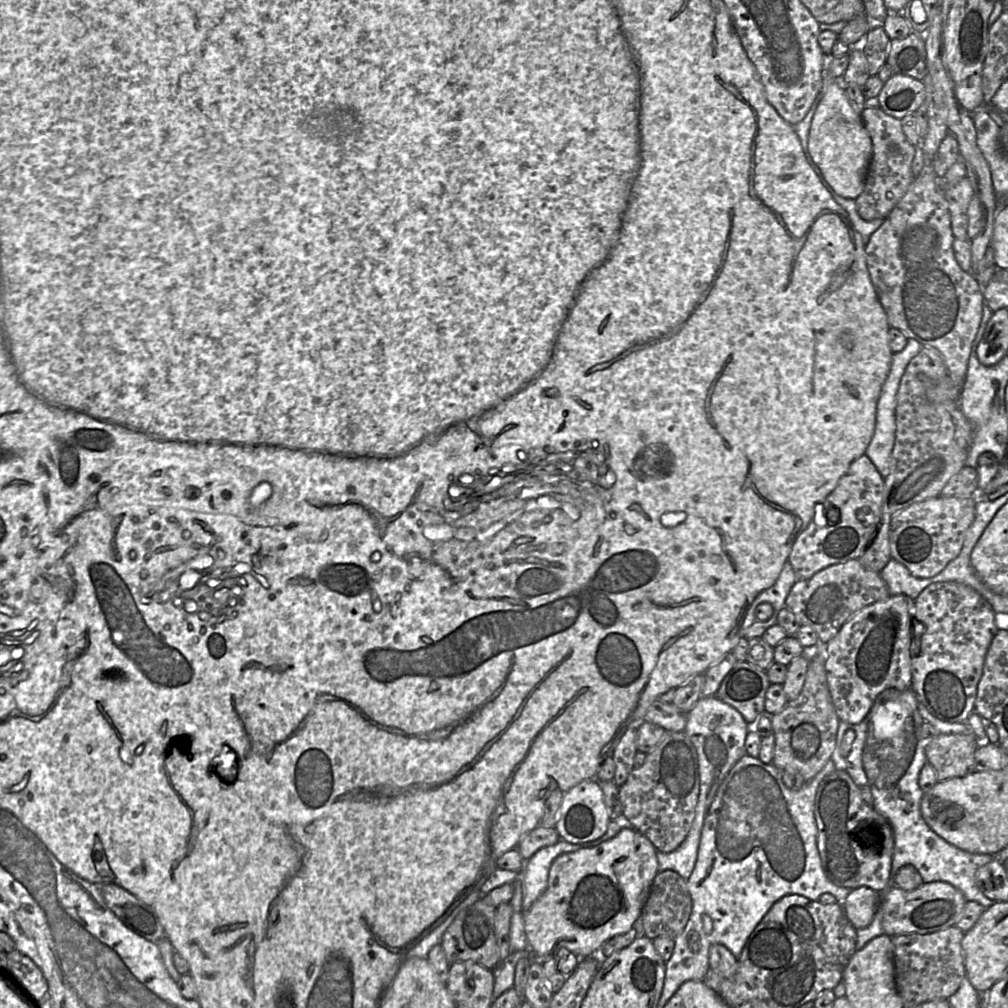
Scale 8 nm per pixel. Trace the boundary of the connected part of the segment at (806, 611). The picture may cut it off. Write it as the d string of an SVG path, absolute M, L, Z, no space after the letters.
M853 559L828 566L808 580L797 580L785 604L800 625L812 627L819 636L819 642L828 643L857 611L889 596L888 587L880 574L863 567L859 559Z

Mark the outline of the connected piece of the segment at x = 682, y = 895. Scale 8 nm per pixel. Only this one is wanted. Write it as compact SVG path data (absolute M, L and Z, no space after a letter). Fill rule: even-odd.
M673 870L658 872L653 880L642 911L645 936L651 940L660 936L675 940L690 918L692 905L692 898L687 888L687 880Z

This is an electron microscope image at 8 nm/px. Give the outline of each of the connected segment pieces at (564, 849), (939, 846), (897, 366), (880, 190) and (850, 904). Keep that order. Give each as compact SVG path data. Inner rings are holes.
M560 839L554 845L541 848L525 862L520 872L520 879L523 885L522 908L524 913L531 908L533 903L546 890L549 870L553 861L564 853L575 852L585 848L585 845L585 843L574 844Z
M912 688L907 690L886 689L877 698L868 715L858 724L839 722L836 745L831 756L836 769L853 768L861 773L864 779L864 786L867 786L873 796L872 807L890 823L894 835L894 849L891 862L890 886L894 886L894 878L897 871L904 865L914 866L920 873L924 883L934 881L947 882L960 890L967 901L976 901L983 907L996 903L996 901L986 897L978 888L975 882L975 873L983 865L995 860L994 854L974 854L957 848L942 837L937 835L925 822L921 815L920 803L923 797L923 790L919 786L920 771L927 762L925 755L926 740L921 737L921 725L926 721L930 723L942 734L968 734L972 733L966 722L950 723L945 722L932 715L924 704L918 699ZM848 730L855 732L855 739L852 743L851 751L847 757L841 754L841 746L845 733Z
M908 339L902 351L893 353L890 371L882 386L877 404L875 431L865 454L883 478L889 475L891 468L896 431L895 409L900 381L910 360L922 347L917 340Z
M865 108L860 116L872 140L873 155L868 167L864 189L855 199L856 207L860 217L866 221L885 219L903 198L915 179L911 170L915 146L903 133L901 120L887 115L880 108Z
M867 886L853 889L844 904L845 914L856 929L867 927L873 920L881 901L881 893Z

